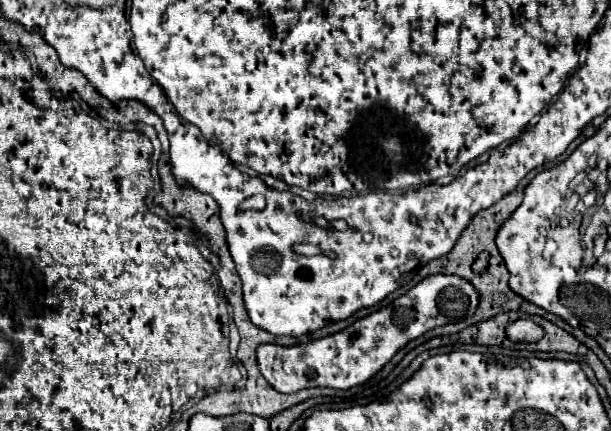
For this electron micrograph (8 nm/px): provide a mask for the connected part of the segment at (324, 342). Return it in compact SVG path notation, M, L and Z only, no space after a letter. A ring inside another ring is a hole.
M428 275L424 277L416 287L412 287L406 295L398 297L392 307L384 307L380 311L370 313L368 317L362 317L360 321L356 321L354 325L346 327L344 331L338 331L334 335L316 339L312 343L304 343L304 345L294 345L294 347L282 347L282 345L260 345L258 347L258 367L260 373L264 375L264 379L280 393L296 393L300 389L306 387L332 387L332 389L350 389L354 385L362 385L364 381L368 381L376 371L380 371L392 357L394 353L404 347L408 341L420 337L422 333L440 327L440 325L448 325L448 323L458 323L462 319L468 319L474 315L474 311L478 309L480 303L480 293L478 289L466 281L464 277L456 277L456 275Z

